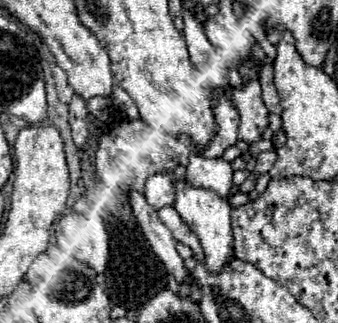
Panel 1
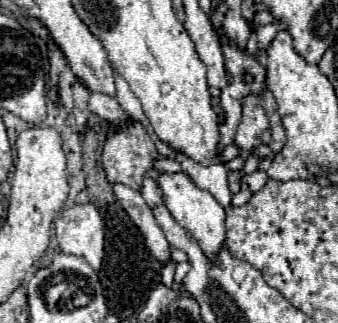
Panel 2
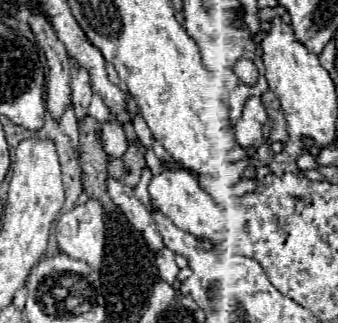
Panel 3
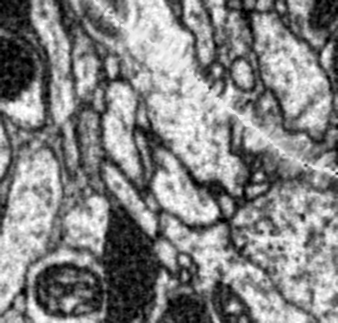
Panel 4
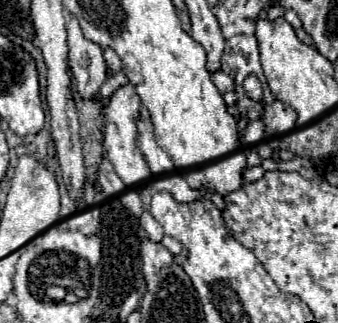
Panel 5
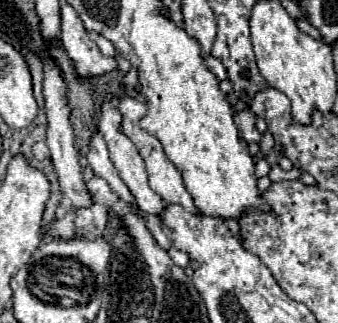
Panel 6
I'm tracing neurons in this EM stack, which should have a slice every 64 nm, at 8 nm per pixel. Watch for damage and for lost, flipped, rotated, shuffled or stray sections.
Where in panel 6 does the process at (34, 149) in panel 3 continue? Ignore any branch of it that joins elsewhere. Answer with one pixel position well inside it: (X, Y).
(14, 232)

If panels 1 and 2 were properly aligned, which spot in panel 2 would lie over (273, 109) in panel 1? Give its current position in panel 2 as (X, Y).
(270, 112)

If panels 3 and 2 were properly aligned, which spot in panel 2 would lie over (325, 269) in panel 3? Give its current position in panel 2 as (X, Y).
(326, 274)

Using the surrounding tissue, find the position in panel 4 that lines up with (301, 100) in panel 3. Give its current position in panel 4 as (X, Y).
(298, 102)

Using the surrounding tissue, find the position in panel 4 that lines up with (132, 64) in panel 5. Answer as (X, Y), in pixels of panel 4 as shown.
(132, 59)

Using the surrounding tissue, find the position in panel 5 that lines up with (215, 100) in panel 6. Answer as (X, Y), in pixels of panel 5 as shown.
(220, 110)

